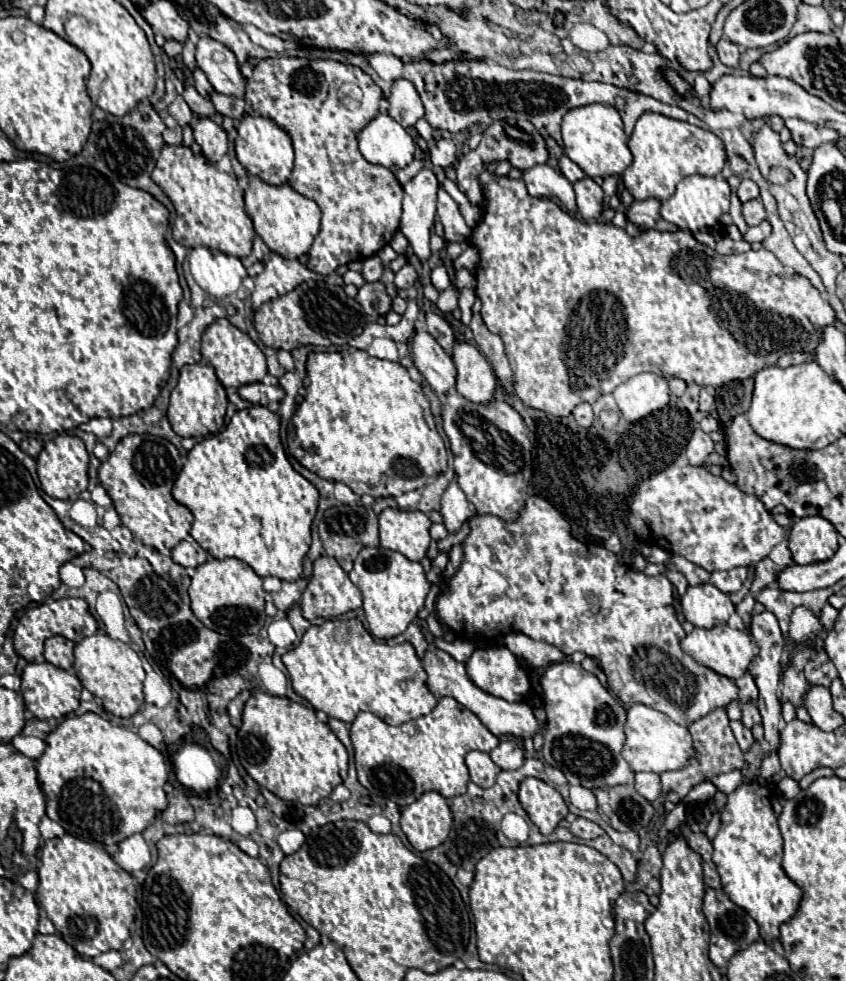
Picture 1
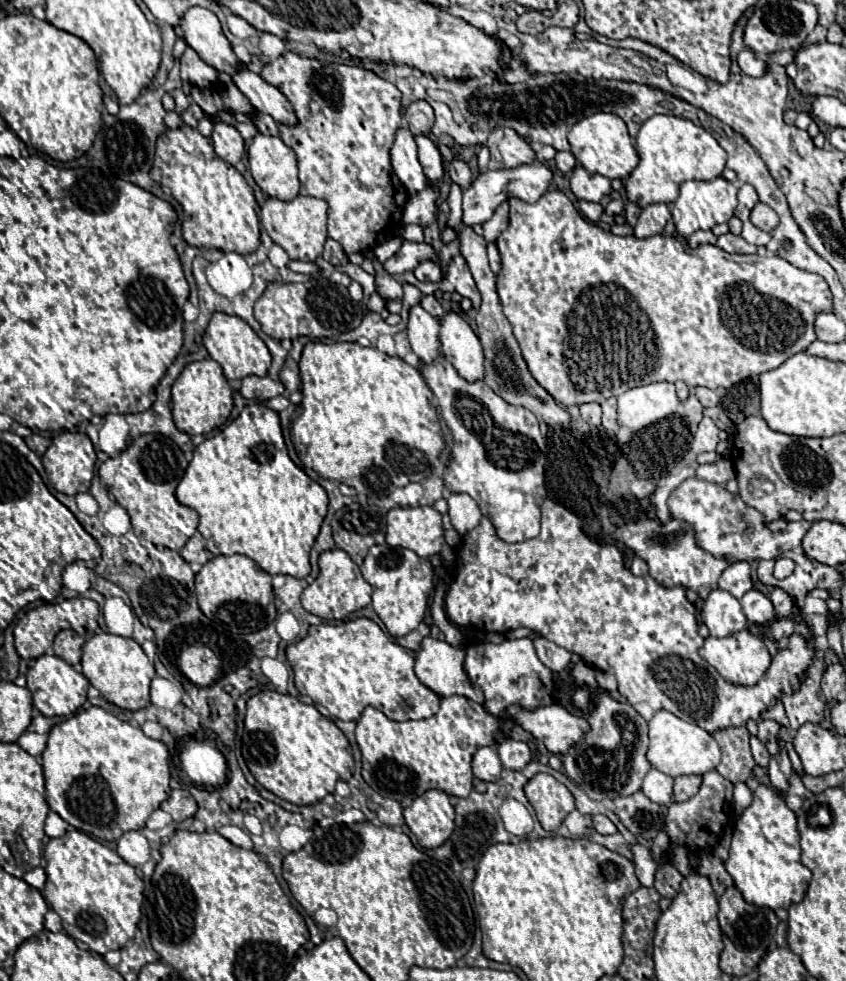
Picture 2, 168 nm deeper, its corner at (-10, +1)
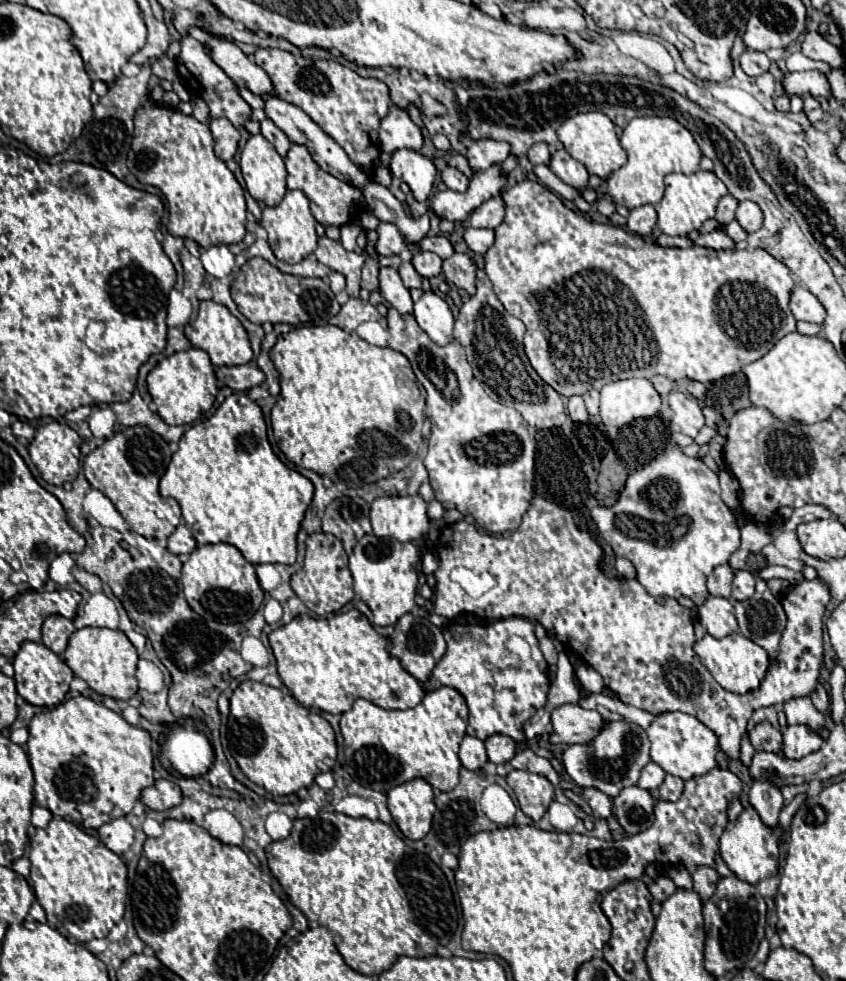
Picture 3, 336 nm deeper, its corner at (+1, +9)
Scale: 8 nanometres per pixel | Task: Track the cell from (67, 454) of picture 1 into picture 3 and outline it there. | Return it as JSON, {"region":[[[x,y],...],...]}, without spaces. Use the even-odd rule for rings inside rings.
{"region":[[[50,422],[38,428],[28,446],[30,458],[48,484],[62,486],[78,476],[82,438],[60,422]]]}

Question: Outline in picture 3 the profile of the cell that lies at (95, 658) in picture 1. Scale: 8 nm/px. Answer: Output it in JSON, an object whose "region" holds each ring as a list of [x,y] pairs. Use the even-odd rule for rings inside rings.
{"region":[[[82,628],[72,634],[68,640],[68,648],[64,650],[64,662],[72,668],[72,672],[82,678],[94,692],[102,696],[110,696],[116,700],[130,700],[136,690],[136,662],[138,654],[128,636],[120,630],[110,628]]]}

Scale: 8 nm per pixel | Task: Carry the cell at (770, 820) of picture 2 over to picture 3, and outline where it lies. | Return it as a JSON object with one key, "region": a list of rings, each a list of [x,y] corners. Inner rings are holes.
{"region":[[[750,806],[734,822],[728,822],[728,826],[724,828],[720,836],[720,856],[726,862],[726,866],[736,874],[736,878],[748,884],[756,884],[758,878],[764,880],[778,874],[778,866],[780,866],[778,842],[780,842],[780,830],[778,828],[768,830],[768,826],[760,822],[760,816]]]}

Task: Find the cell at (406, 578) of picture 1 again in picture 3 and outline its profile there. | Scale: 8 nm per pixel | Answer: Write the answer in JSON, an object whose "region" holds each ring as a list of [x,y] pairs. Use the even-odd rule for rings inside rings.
{"region":[[[364,534],[354,552],[350,554],[350,570],[354,576],[355,597],[364,600],[374,614],[376,626],[390,626],[414,608],[414,596],[418,586],[418,550],[412,542],[398,542],[394,538],[378,538],[374,534]]]}

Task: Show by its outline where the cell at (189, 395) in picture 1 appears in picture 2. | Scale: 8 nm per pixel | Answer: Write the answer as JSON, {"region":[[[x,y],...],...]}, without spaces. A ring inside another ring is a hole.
{"region":[[[205,358],[201,362],[191,362],[179,374],[171,388],[171,412],[179,430],[185,434],[209,434],[215,428],[223,426],[233,410],[233,390],[223,376],[221,366]]]}

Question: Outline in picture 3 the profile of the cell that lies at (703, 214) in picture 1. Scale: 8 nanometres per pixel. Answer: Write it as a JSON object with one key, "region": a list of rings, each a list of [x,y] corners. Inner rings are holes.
{"region":[[[698,170],[690,176],[668,174],[664,184],[666,184],[666,192],[664,198],[660,200],[660,206],[656,204],[656,212],[658,212],[658,228],[668,236],[688,236],[694,230],[698,230],[704,220],[714,218],[718,200],[728,194],[724,182],[716,178],[716,174],[704,170]]]}

